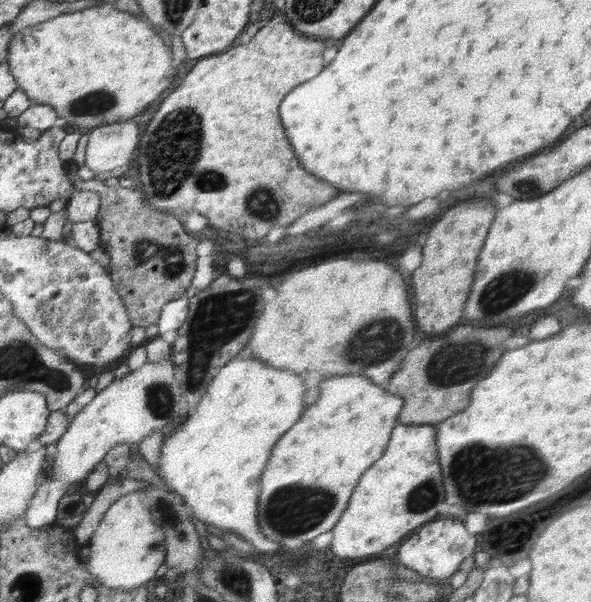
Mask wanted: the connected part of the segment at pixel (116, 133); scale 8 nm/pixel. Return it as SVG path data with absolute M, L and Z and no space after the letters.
M136 122L104 124L91 133L87 165L100 172L126 166L141 144L142 132Z

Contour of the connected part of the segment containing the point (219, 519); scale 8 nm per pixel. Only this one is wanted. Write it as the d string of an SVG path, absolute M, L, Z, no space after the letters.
M252 356L228 362L211 384L186 421L164 438L159 463L162 486L182 497L203 524L235 532L262 552L276 552L276 543L263 533L258 520L258 480L272 446L302 416L306 388L294 372L272 368Z

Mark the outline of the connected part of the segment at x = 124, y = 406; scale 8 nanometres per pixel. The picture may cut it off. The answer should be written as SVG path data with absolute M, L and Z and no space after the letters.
M168 358L157 363L148 360L145 365L128 373L121 379L117 378L106 390L96 395L91 404L83 412L80 412L76 419L72 420L71 428L54 447L49 466L47 466L47 470L41 476L39 492L36 493L31 508L27 512L28 526L42 528L43 526L56 523L60 514L59 506L61 505L61 500L68 495L68 488L74 486L74 484L79 486L79 482L90 477L96 470L96 467L106 458L106 454L110 450L114 450L118 444L142 444L148 436L154 434L154 430L160 430L166 424L176 422L176 418L187 416L187 400L182 398L180 382L176 380L176 377L176 362L172 359Z

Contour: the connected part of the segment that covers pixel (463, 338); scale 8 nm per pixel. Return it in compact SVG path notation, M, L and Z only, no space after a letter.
M466 322L459 325L440 336L424 339L386 384L389 393L405 398L399 424L436 425L467 409L476 384L502 358L500 344L512 336L512 328L506 326L480 328Z

